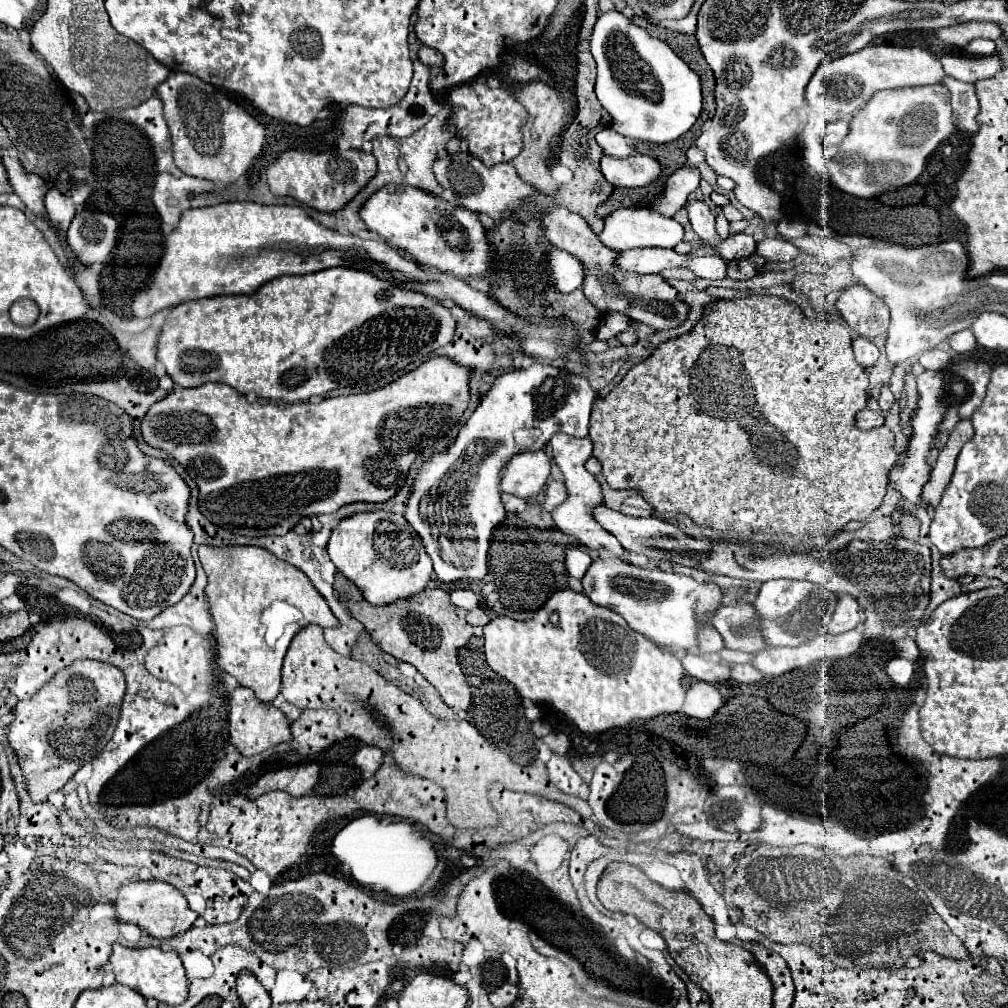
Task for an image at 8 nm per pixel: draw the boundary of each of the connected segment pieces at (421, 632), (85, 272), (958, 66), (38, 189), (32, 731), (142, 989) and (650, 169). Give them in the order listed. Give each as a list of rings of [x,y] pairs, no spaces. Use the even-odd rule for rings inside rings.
[[[341,572],[335,574],[333,588],[341,594],[341,600],[345,602],[351,616],[365,626],[377,646],[397,660],[413,664],[425,676],[425,680],[439,690],[443,702],[453,712],[461,712],[471,706],[471,686],[467,684],[467,678],[461,670],[459,648],[463,648],[473,636],[473,626],[465,620],[467,610],[451,604],[447,590],[425,588],[423,592],[411,596],[411,600],[397,600],[395,604],[375,606],[369,604],[359,588]]]
[[[77,264],[75,266],[75,272],[77,272],[77,284],[81,286],[87,302],[93,306],[93,308],[99,308],[101,306],[101,296],[99,296],[99,276],[97,274],[91,274],[87,266],[83,264]]]
[[[943,54],[941,64],[949,76],[963,82],[977,82],[997,74],[1003,68],[1003,58],[999,54],[991,54],[991,56]]]
[[[3,150],[1,152],[1,158],[3,158],[3,164],[7,168],[7,176],[9,176],[9,182],[13,186],[13,192],[27,204],[27,208],[31,212],[35,212],[37,216],[45,218],[45,206],[43,206],[43,196],[47,192],[47,182],[43,182],[39,176],[33,176],[33,174],[27,174],[25,168],[21,166],[19,160],[13,160],[11,152]]]
[[[75,660],[67,668],[59,670],[35,696],[29,700],[23,700],[15,706],[15,720],[7,726],[7,742],[15,750],[17,762],[21,770],[25,772],[25,784],[29,790],[29,796],[33,802],[45,802],[47,800],[47,786],[49,782],[57,782],[57,766],[67,766],[69,770],[77,772],[85,762],[95,758],[99,750],[105,748],[109,738],[113,736],[113,730],[119,720],[119,710],[121,710],[121,700],[125,694],[125,678],[123,672],[107,662],[99,660]],[[69,756],[73,760],[71,764],[59,764],[59,758]]]
[[[115,944],[109,962],[113,966],[113,974],[117,982],[137,990],[145,998],[155,998],[169,1006],[177,1006],[187,1000],[185,968],[183,968],[181,958],[173,950],[161,950],[161,948],[135,950],[135,948],[125,948],[121,944]]]
[[[633,154],[629,158],[613,158],[603,156],[601,158],[601,172],[605,180],[613,186],[647,186],[661,174],[661,166],[655,158]]]

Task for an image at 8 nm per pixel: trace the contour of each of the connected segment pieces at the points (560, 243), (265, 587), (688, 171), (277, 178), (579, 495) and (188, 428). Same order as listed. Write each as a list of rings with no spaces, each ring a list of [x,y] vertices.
[[[553,206],[551,210],[543,210],[539,208],[539,222],[541,222],[541,228],[545,232],[545,238],[551,246],[559,248],[559,250],[565,250],[569,254],[573,254],[585,268],[585,278],[583,278],[583,292],[585,296],[589,298],[591,304],[595,304],[597,310],[601,312],[619,312],[619,314],[625,314],[627,318],[635,320],[635,322],[641,322],[641,324],[647,324],[651,326],[653,330],[667,330],[667,328],[675,328],[679,326],[685,318],[687,318],[687,306],[679,300],[677,292],[673,286],[669,286],[659,274],[643,274],[639,276],[637,272],[623,272],[619,268],[615,268],[617,264],[617,258],[619,258],[619,252],[607,248],[601,244],[599,236],[589,228],[589,224],[575,212],[569,212],[567,208],[563,206]]]
[[[199,546],[199,560],[201,560],[201,566],[203,570],[207,572],[209,576],[209,584],[205,586],[205,596],[209,600],[209,612],[213,616],[213,622],[215,622],[215,638],[217,638],[217,664],[221,670],[225,670],[227,674],[235,676],[237,682],[241,686],[247,686],[255,692],[255,696],[261,700],[261,702],[271,702],[279,690],[281,690],[281,664],[283,664],[283,658],[285,658],[285,652],[287,652],[287,646],[289,642],[293,640],[293,636],[303,628],[303,626],[309,626],[309,624],[317,624],[321,628],[329,628],[329,626],[337,626],[337,618],[333,616],[333,612],[329,610],[327,602],[323,600],[323,596],[319,596],[319,592],[315,592],[315,586],[307,580],[307,576],[303,576],[303,572],[299,572],[295,566],[279,560],[277,556],[273,556],[271,552],[263,550],[263,548],[257,548],[257,546],[237,546],[237,548],[211,548],[211,546]]]
[[[683,166],[675,170],[669,180],[665,192],[653,202],[653,208],[665,216],[673,216],[679,208],[685,206],[687,196],[699,186],[701,174],[695,166]]]
[[[285,150],[267,170],[267,184],[275,196],[295,198],[301,204],[315,208],[319,212],[335,212],[345,208],[361,188],[377,174],[377,160],[373,154],[363,150],[343,150],[343,152],[327,152],[327,154],[313,154],[313,152],[299,152],[299,150]]]
[[[555,434],[551,438],[549,446],[551,446],[551,456],[555,458],[557,466],[565,474],[565,486],[567,486],[567,500],[563,504],[565,514],[551,514],[557,528],[561,528],[567,536],[573,536],[575,540],[579,540],[581,544],[585,544],[589,548],[605,550],[605,552],[611,552],[615,556],[623,556],[623,546],[619,544],[619,540],[615,536],[611,536],[591,514],[591,510],[597,508],[603,502],[601,484],[583,466],[587,462],[587,458],[591,456],[591,450],[593,450],[591,440],[589,438],[573,438],[573,436],[567,436],[567,434]]]
[[[441,356],[441,358],[431,358],[427,362],[423,362],[419,368],[415,368],[413,372],[401,376],[399,380],[391,382],[389,386],[375,390],[375,392],[367,392],[367,394],[351,394],[351,396],[337,396],[337,398],[325,398],[317,404],[309,404],[309,402],[299,402],[299,404],[261,404],[261,402],[247,402],[247,398],[239,392],[235,392],[231,386],[227,384],[217,384],[217,382],[209,382],[197,388],[179,388],[169,392],[163,400],[155,402],[149,412],[145,414],[145,418],[141,420],[141,436],[143,440],[153,446],[159,448],[163,452],[167,452],[173,460],[177,460],[179,464],[185,466],[187,474],[197,482],[199,486],[199,510],[201,514],[213,522],[215,526],[233,532],[233,534],[241,534],[241,536],[269,536],[269,534],[287,534],[287,530],[291,530],[301,518],[305,516],[317,516],[317,514],[331,514],[337,512],[341,506],[351,504],[351,502],[385,502],[391,496],[395,496],[395,492],[405,484],[405,476],[415,460],[415,456],[421,452],[421,448],[427,448],[429,444],[433,444],[437,438],[443,438],[461,418],[463,410],[469,404],[469,368],[463,368],[459,364],[455,364],[453,360]]]

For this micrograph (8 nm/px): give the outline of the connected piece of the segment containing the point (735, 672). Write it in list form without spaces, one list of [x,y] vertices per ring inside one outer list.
[[[739,664],[731,668],[731,678],[739,684],[751,684],[751,682],[759,682],[763,680],[763,674],[759,670],[755,670],[749,664]]]

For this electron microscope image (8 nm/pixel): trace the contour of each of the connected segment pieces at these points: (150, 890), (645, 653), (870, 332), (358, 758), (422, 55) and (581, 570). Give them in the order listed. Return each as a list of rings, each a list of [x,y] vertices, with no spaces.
[[[157,880],[123,884],[117,890],[113,904],[117,910],[119,922],[129,922],[129,924],[133,922],[135,926],[143,928],[153,938],[173,938],[175,934],[187,932],[193,926],[193,922],[199,918],[199,914],[189,908],[185,896],[179,890],[175,890],[167,882],[157,882]]]
[[[561,590],[561,592],[555,592],[547,604],[527,622],[519,622],[519,620],[513,620],[509,616],[501,616],[501,618],[493,618],[489,620],[489,624],[483,626],[483,636],[485,636],[485,660],[489,664],[489,668],[497,674],[504,677],[508,682],[511,682],[517,692],[523,696],[523,698],[531,698],[533,702],[537,704],[551,704],[553,708],[557,708],[561,714],[565,714],[581,732],[587,732],[587,734],[597,734],[597,732],[605,732],[609,728],[617,728],[617,726],[627,726],[629,722],[633,720],[649,720],[649,718],[655,718],[655,716],[661,716],[661,714],[675,714],[675,712],[681,712],[681,706],[683,706],[683,696],[685,696],[685,688],[681,684],[683,676],[685,676],[685,670],[681,666],[681,662],[669,654],[667,650],[659,648],[655,642],[651,642],[649,638],[633,632],[627,622],[623,618],[619,618],[619,614],[611,612],[609,608],[603,608],[603,606],[595,606],[585,594],[579,594],[579,592],[573,592],[573,590]]]
[[[863,284],[845,288],[835,306],[851,330],[855,330],[859,336],[871,340],[879,334],[885,334],[889,328],[887,304]]]
[[[363,746],[357,754],[355,754],[355,766],[359,766],[363,772],[377,772],[379,766],[383,764],[385,754],[375,748],[375,746]]]
[[[423,46],[423,48],[419,50],[419,60],[421,60],[423,64],[427,64],[427,66],[442,66],[444,62],[443,56],[439,54],[437,50],[427,48],[427,46]]]
[[[569,548],[567,550],[567,556],[565,556],[565,566],[567,566],[567,572],[575,578],[583,578],[587,568],[591,564],[591,556],[581,550],[581,548]]]

